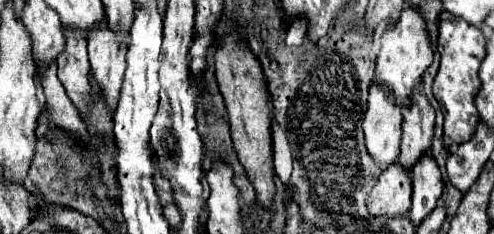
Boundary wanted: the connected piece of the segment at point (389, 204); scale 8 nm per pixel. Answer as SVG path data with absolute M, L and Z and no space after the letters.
M392 162L382 172L382 176L378 176L372 194L368 196L368 210L372 216L390 218L410 210L410 200L412 200L410 170Z

